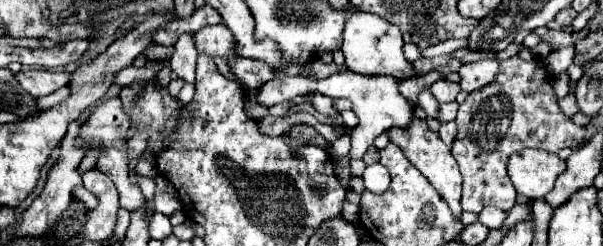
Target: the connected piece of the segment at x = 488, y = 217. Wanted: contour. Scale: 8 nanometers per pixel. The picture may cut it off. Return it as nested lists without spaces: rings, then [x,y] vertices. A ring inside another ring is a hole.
[[[485,206],[485,208],[479,212],[479,222],[485,224],[487,228],[499,228],[501,222],[505,220],[505,216],[507,216],[505,212],[501,212],[501,210],[497,210],[497,208]]]

